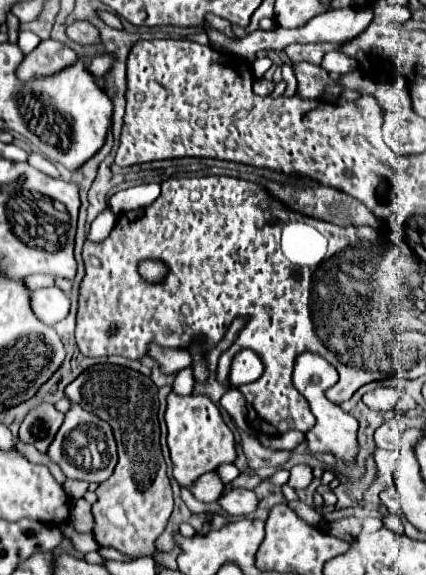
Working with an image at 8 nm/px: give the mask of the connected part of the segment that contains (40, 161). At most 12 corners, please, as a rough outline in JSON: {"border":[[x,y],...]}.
{"border":[[29,154],[29,164],[45,172],[51,178],[61,178],[49,158],[37,154]]}

